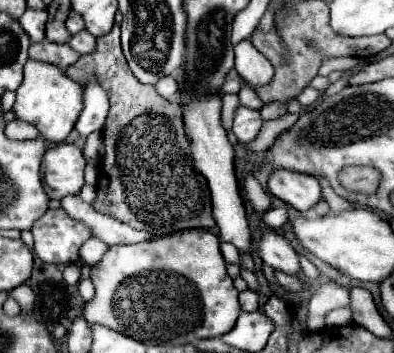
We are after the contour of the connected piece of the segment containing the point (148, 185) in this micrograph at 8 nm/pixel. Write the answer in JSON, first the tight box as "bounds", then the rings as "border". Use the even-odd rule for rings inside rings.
{"bounds":[65,25,213,235],"border":[[[115,25],[107,35],[97,37],[97,47],[93,53],[83,55],[75,65],[67,67],[65,75],[69,75],[75,83],[81,87],[87,85],[89,77],[95,77],[99,85],[109,95],[109,115],[103,129],[103,141],[105,141],[105,157],[101,161],[101,173],[99,173],[99,185],[97,185],[97,199],[93,207],[99,213],[107,213],[133,229],[143,229],[151,235],[169,235],[179,233],[185,229],[213,229],[213,213],[211,213],[211,195],[207,189],[205,177],[193,167],[191,173],[191,145],[183,129],[183,111],[181,105],[175,101],[171,103],[171,117],[169,117],[169,101],[159,97],[153,85],[139,83],[123,53],[119,43],[119,25]]]}

